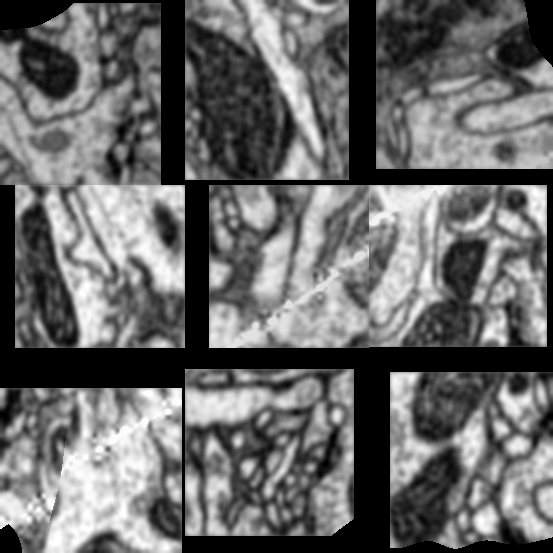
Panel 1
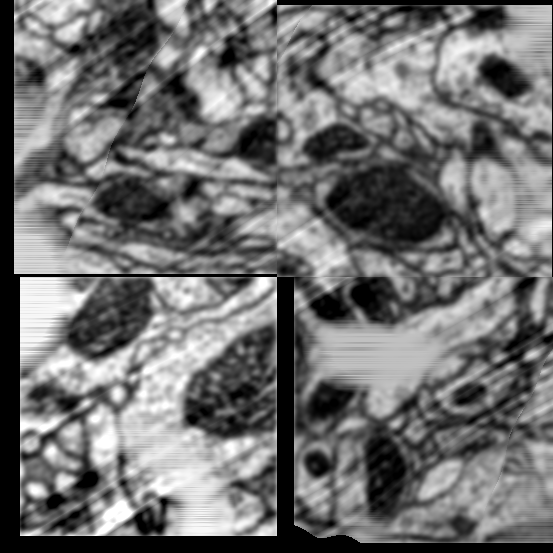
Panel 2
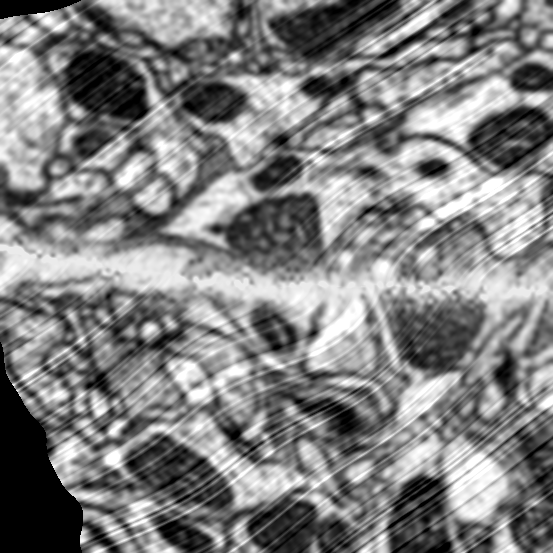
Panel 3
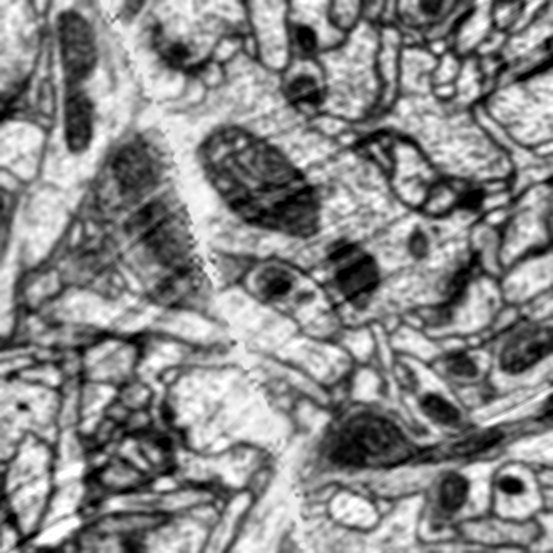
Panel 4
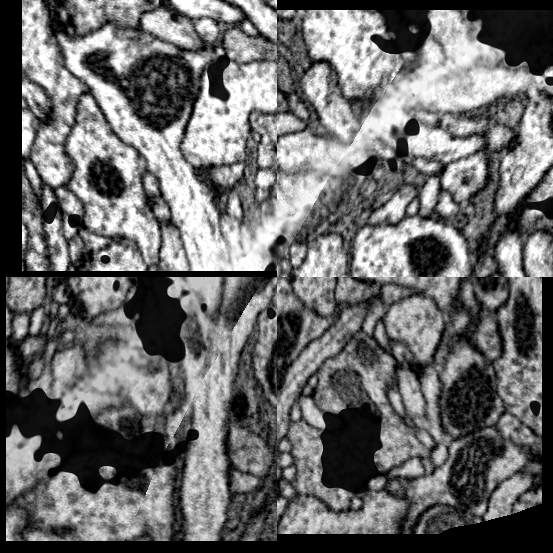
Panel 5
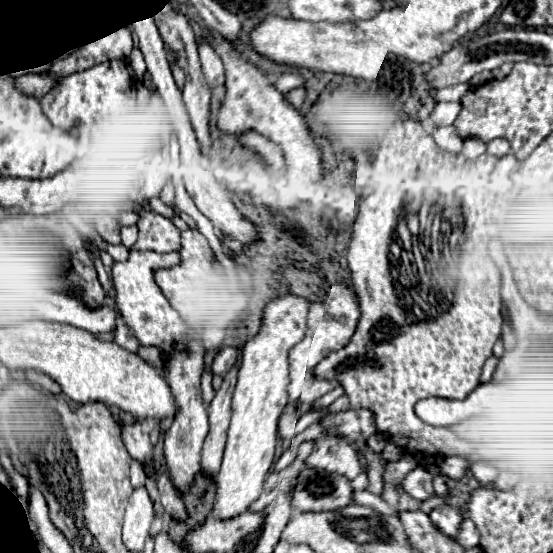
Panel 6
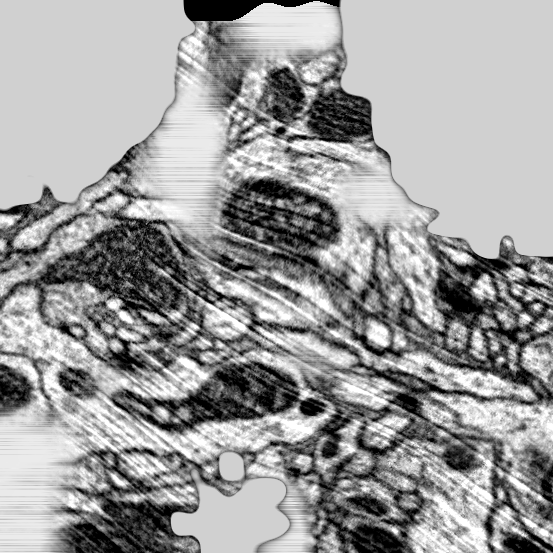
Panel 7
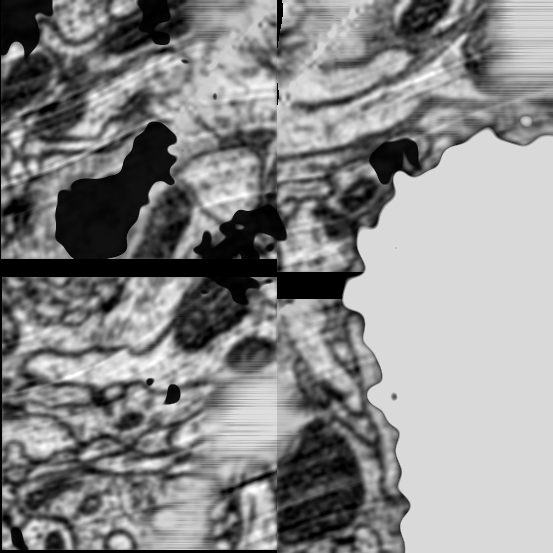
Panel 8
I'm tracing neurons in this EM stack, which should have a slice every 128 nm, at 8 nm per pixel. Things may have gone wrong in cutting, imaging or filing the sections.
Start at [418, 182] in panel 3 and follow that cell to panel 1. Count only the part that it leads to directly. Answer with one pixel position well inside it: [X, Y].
[62, 152]

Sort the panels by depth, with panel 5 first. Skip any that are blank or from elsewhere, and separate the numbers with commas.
5, 8, 3, 7, 1, 2, 6, 4

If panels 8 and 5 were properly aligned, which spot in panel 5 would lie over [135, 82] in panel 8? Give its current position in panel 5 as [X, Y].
[423, 351]

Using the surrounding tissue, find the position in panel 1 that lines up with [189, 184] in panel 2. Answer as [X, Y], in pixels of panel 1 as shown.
[228, 16]

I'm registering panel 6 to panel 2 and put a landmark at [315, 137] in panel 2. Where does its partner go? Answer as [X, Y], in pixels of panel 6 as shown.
[132, 304]

